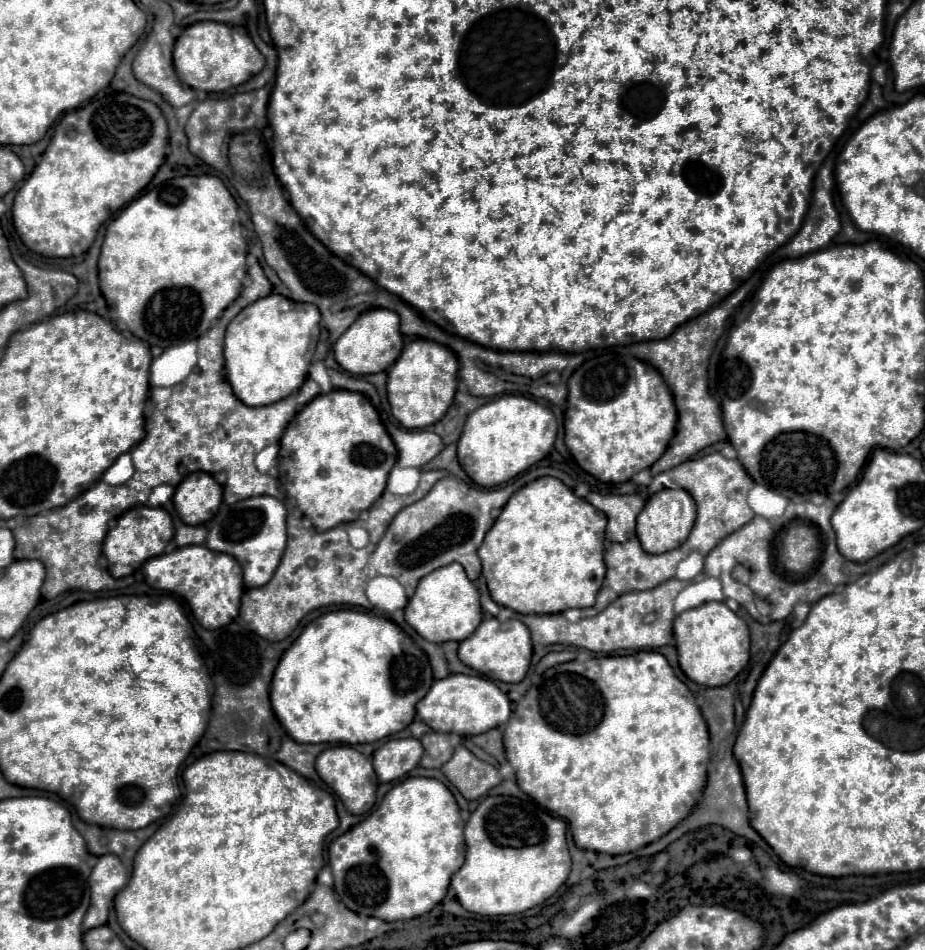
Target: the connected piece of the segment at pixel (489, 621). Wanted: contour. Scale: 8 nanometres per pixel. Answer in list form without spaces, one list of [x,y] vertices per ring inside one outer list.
[[[485,618],[479,624],[477,632],[473,632],[473,636],[465,638],[459,644],[459,660],[463,664],[487,676],[489,680],[501,680],[501,682],[521,682],[529,670],[531,654],[533,644],[529,630],[519,620],[501,622],[497,618]]]

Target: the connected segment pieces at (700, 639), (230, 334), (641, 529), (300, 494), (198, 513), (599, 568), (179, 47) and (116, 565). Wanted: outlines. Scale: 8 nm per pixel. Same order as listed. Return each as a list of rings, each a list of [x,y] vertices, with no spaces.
[[[707,602],[679,614],[673,622],[673,638],[681,670],[701,686],[725,686],[749,662],[749,628],[725,602]]]
[[[269,294],[243,308],[227,326],[225,368],[233,394],[247,406],[267,406],[287,398],[307,378],[319,340],[319,308]]]
[[[665,488],[665,490],[659,490],[657,494],[653,494],[647,500],[647,506],[643,508],[643,512],[637,516],[637,536],[639,536],[639,542],[645,548],[645,552],[663,554],[663,552],[679,548],[687,540],[687,536],[695,524],[695,512],[697,512],[695,500],[685,490],[667,490]]]
[[[331,390],[329,394],[315,396],[301,412],[295,416],[279,448],[279,474],[277,480],[287,496],[293,496],[301,512],[313,522],[313,526],[323,532],[339,524],[355,522],[357,516],[371,508],[373,502],[383,494],[387,476],[397,462],[397,448],[389,438],[385,426],[379,420],[377,410],[367,396],[351,390]]]
[[[207,472],[189,474],[175,488],[175,510],[185,524],[205,524],[209,522],[221,504],[223,488]]]
[[[543,476],[515,492],[505,504],[503,512],[487,532],[479,558],[483,562],[483,576],[491,598],[521,614],[561,614],[567,608],[587,608],[595,604],[595,596],[605,578],[603,540],[605,514],[593,508],[587,500],[577,498],[561,480]]]
[[[195,22],[177,38],[173,64],[179,80],[187,86],[203,92],[223,92],[261,72],[265,58],[261,52],[257,52],[257,46],[245,28],[221,22]]]
[[[135,506],[129,512],[125,512],[113,530],[109,530],[105,542],[103,542],[103,554],[109,560],[109,572],[113,578],[123,578],[133,574],[137,568],[143,566],[145,560],[163,554],[167,542],[173,538],[173,522],[171,516],[163,508],[151,508],[151,506]]]

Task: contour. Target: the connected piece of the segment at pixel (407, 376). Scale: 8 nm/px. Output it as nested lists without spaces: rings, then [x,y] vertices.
[[[423,338],[407,344],[397,358],[397,364],[387,370],[387,398],[393,416],[409,430],[439,422],[453,404],[457,392],[457,372],[459,360],[447,346]]]

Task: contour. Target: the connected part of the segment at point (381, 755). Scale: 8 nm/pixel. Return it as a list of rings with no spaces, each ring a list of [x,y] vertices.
[[[395,738],[373,752],[373,766],[379,782],[393,782],[411,772],[423,756],[423,746],[415,738]]]

